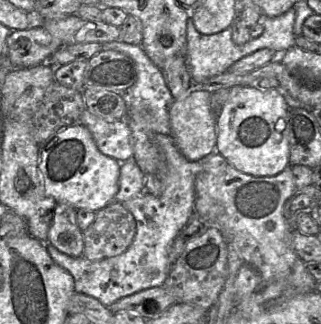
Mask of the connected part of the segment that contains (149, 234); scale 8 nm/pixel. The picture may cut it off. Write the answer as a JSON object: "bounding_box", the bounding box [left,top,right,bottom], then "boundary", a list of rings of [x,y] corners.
{"bounding_box":[44,133,201,307],"boundary":[[[156,133],[155,139],[167,159],[165,173],[160,177],[164,191],[159,197],[145,191],[123,202],[136,220],[134,240],[123,254],[90,261],[83,255],[77,258],[66,255],[48,240],[44,243],[53,261],[72,275],[75,292],[91,296],[106,307],[139,291],[163,286],[172,268],[169,248],[195,213],[195,179],[201,170],[201,162],[186,159],[171,136]]]}

